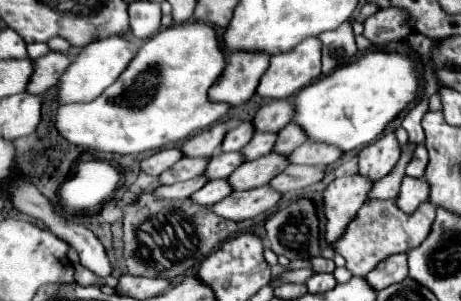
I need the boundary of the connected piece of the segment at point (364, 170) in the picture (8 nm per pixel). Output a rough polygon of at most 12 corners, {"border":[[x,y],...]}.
{"border":[[395,133],[359,151],[359,175],[379,181],[399,161]]}

